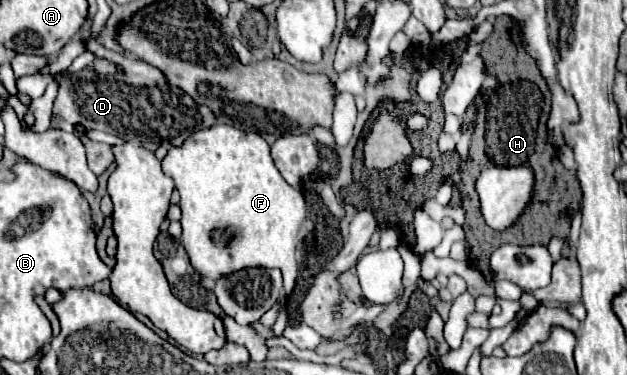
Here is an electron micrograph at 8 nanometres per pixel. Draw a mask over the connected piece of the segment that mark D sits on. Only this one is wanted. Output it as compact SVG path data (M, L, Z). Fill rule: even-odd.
M89 40L89 50L95 52L97 58L109 58L125 68L125 74L89 74L89 68L73 74L73 76L57 76L59 94L53 108L53 118L65 120L69 124L81 122L93 130L103 130L115 134L123 140L141 142L147 150L155 152L157 146L167 138L171 146L181 146L193 132L209 128L215 124L215 114L209 108L199 106L195 100L191 104L189 94L185 94L179 86L167 82L165 74L149 66L143 60L125 58L119 52L111 52Z

